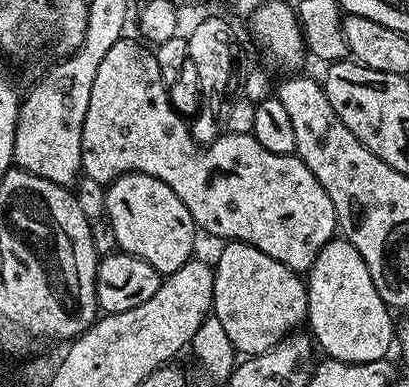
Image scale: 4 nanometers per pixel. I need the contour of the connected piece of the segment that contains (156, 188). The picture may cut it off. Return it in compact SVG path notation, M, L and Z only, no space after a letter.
M129 173L106 184L105 191L105 219L111 224L117 237L118 250L149 261L149 265L153 265L153 269L157 269L164 277L181 269L181 265L191 260L197 228L181 197L177 197L177 193L173 193L173 189L165 185L165 181L149 177L145 173Z

